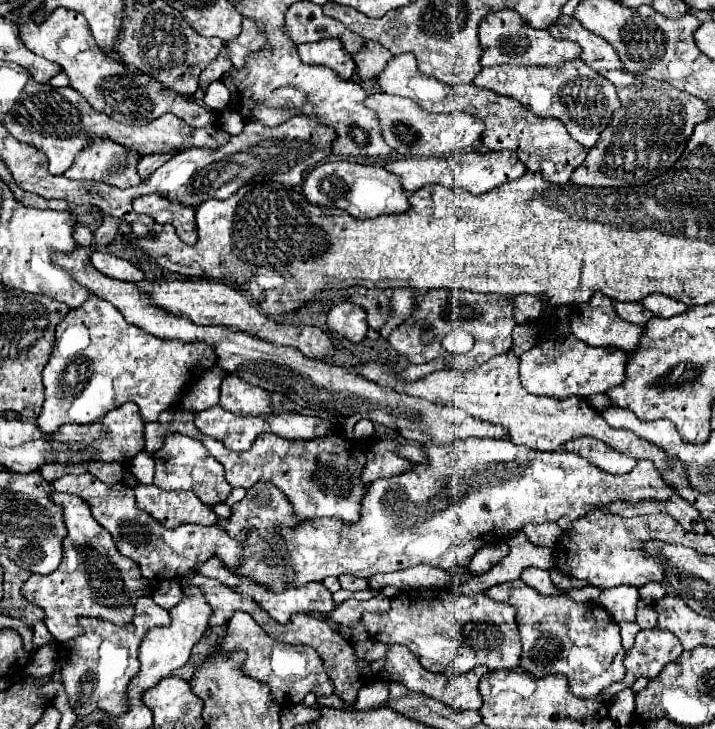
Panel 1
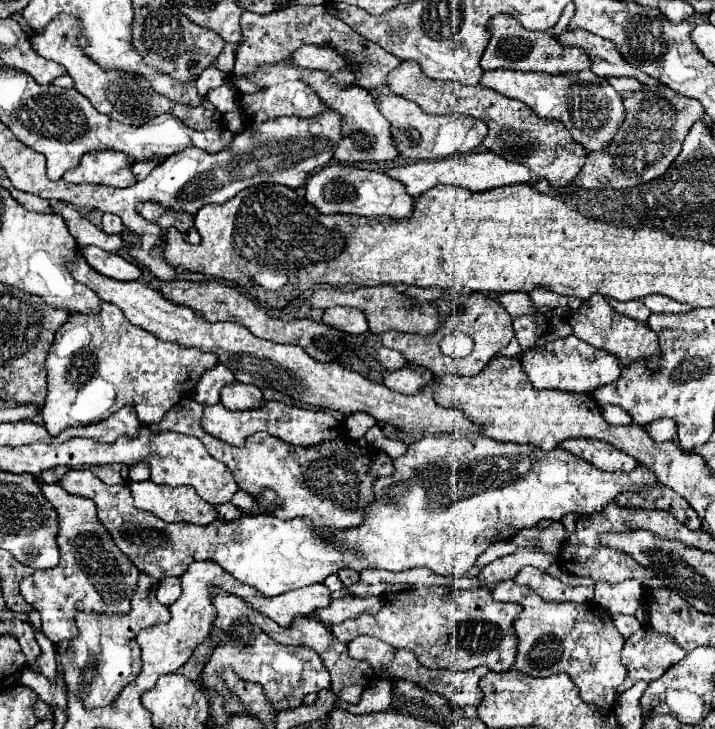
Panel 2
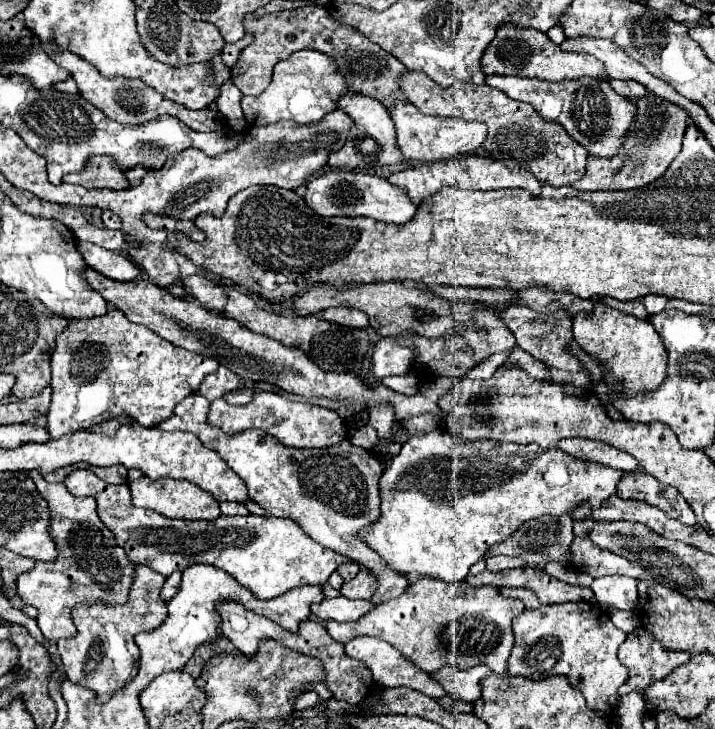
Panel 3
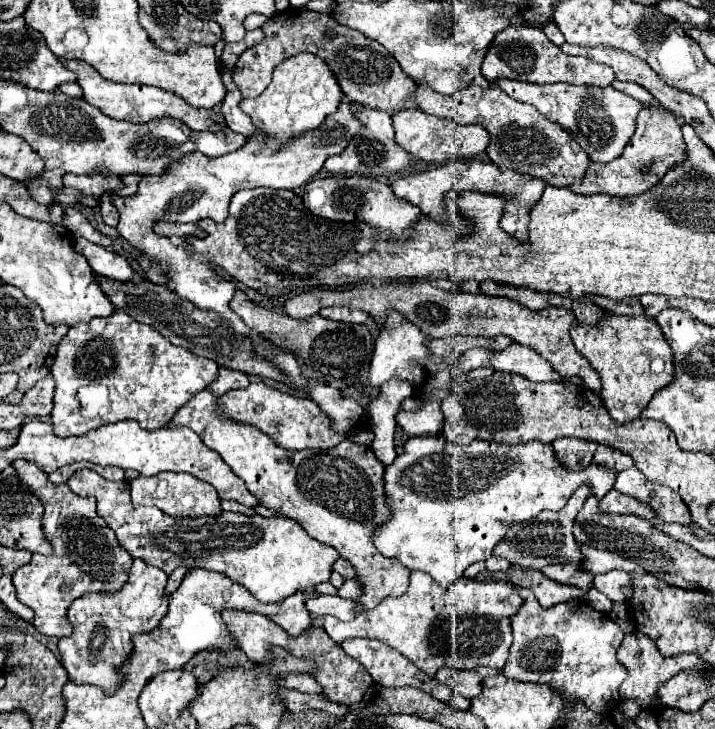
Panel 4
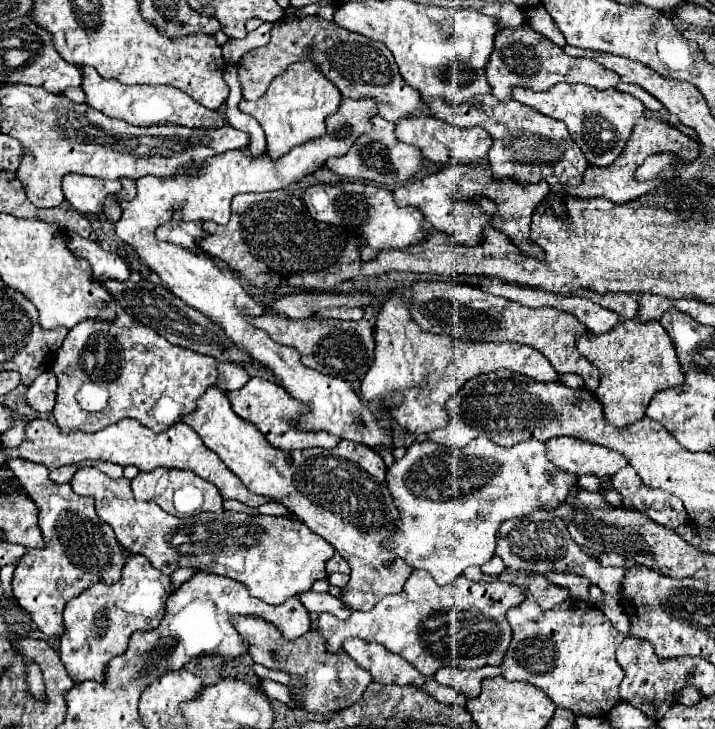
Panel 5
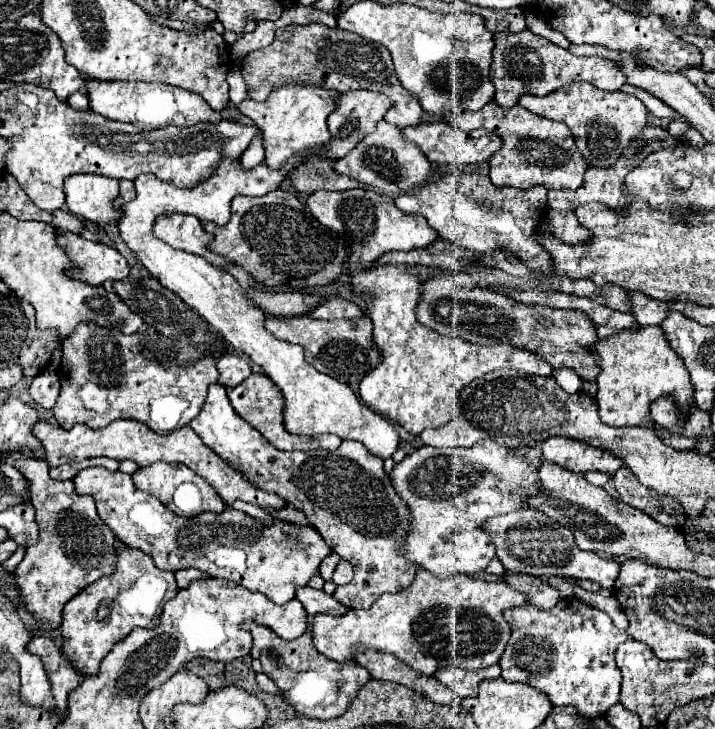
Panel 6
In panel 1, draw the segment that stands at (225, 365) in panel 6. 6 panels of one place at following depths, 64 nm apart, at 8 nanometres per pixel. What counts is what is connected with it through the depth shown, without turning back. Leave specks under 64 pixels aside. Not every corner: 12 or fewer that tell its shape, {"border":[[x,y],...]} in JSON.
{"border":[[214,366],[182,398],[184,408],[216,406],[224,372]]}

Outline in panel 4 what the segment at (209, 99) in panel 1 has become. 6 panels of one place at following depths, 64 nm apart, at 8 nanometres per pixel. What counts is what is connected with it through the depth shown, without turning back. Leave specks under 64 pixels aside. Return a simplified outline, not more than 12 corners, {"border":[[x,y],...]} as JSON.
{"border":[[230,70],[222,74],[222,114],[230,130],[252,136],[256,126],[238,108],[242,100]]}

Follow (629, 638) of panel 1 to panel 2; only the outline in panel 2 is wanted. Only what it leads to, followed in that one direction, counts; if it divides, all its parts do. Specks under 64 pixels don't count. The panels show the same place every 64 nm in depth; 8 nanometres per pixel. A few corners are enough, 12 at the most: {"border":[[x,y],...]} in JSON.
{"border":[[614,614],[614,624],[628,640],[640,624],[634,616]]}

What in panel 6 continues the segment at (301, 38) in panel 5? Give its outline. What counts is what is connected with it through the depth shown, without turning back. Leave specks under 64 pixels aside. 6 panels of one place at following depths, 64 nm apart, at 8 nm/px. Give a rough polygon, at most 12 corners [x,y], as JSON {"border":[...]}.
{"border":[[318,22],[278,28],[240,64],[250,100],[278,82],[386,94],[384,120],[422,122],[390,52]]}

